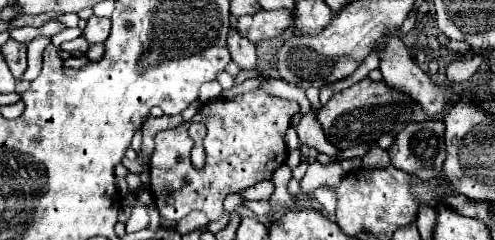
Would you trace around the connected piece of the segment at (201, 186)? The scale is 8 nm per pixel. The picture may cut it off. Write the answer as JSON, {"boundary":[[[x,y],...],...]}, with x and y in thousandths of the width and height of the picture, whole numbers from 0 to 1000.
{"boundary":[[[529,371],[481,396],[473,413],[428,413],[404,446],[396,504],[420,529],[412,629],[420,679],[396,704],[384,671],[392,588],[380,563],[380,513],[315,554],[311,638],[303,654],[303,763],[311,854],[339,921],[364,921],[384,879],[412,879],[428,921],[453,888],[448,838],[465,804],[493,796],[533,746],[549,746],[554,713],[578,671],[574,563],[590,479],[602,471],[602,429],[545,404]]]}

